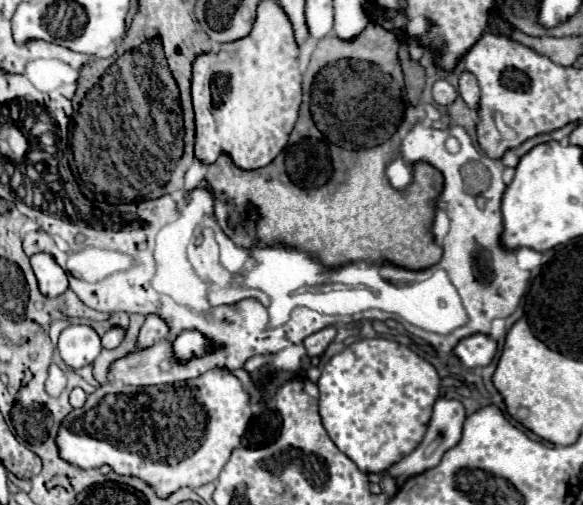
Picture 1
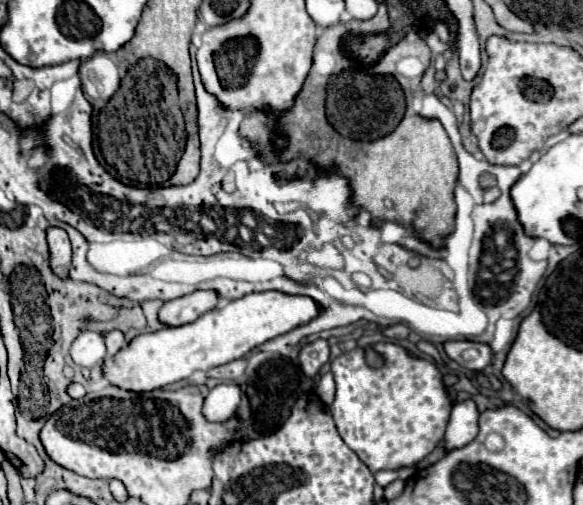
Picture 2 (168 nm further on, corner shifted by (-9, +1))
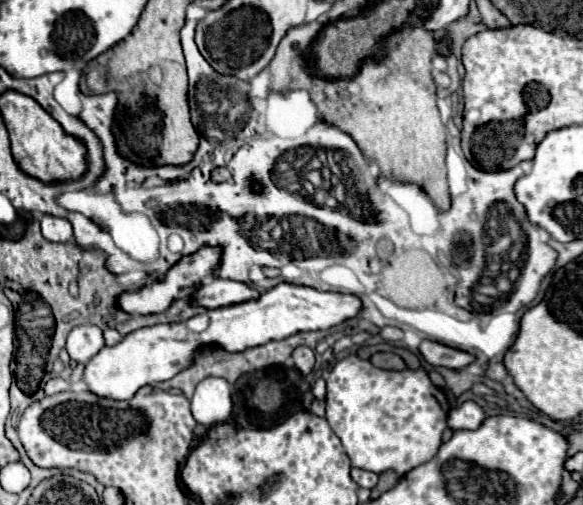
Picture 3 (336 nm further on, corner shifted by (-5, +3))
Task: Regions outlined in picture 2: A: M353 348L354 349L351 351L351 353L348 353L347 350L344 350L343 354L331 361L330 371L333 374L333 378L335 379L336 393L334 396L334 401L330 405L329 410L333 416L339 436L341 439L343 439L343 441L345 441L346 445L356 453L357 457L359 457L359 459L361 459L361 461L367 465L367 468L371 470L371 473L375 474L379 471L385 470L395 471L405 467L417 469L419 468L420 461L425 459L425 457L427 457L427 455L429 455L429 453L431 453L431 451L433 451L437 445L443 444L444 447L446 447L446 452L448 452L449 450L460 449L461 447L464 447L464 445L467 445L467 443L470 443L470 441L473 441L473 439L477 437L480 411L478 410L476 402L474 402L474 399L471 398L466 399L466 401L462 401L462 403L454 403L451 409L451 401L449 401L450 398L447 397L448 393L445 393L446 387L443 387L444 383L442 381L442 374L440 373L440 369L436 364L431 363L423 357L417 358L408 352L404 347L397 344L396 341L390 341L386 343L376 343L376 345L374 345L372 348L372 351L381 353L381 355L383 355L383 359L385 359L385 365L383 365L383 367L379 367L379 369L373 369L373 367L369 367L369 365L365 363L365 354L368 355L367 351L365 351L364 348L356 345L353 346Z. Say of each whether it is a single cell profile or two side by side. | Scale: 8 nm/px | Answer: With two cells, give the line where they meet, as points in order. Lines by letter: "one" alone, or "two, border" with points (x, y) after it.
A: two, border (452, 409), (445, 427), (443, 443)

